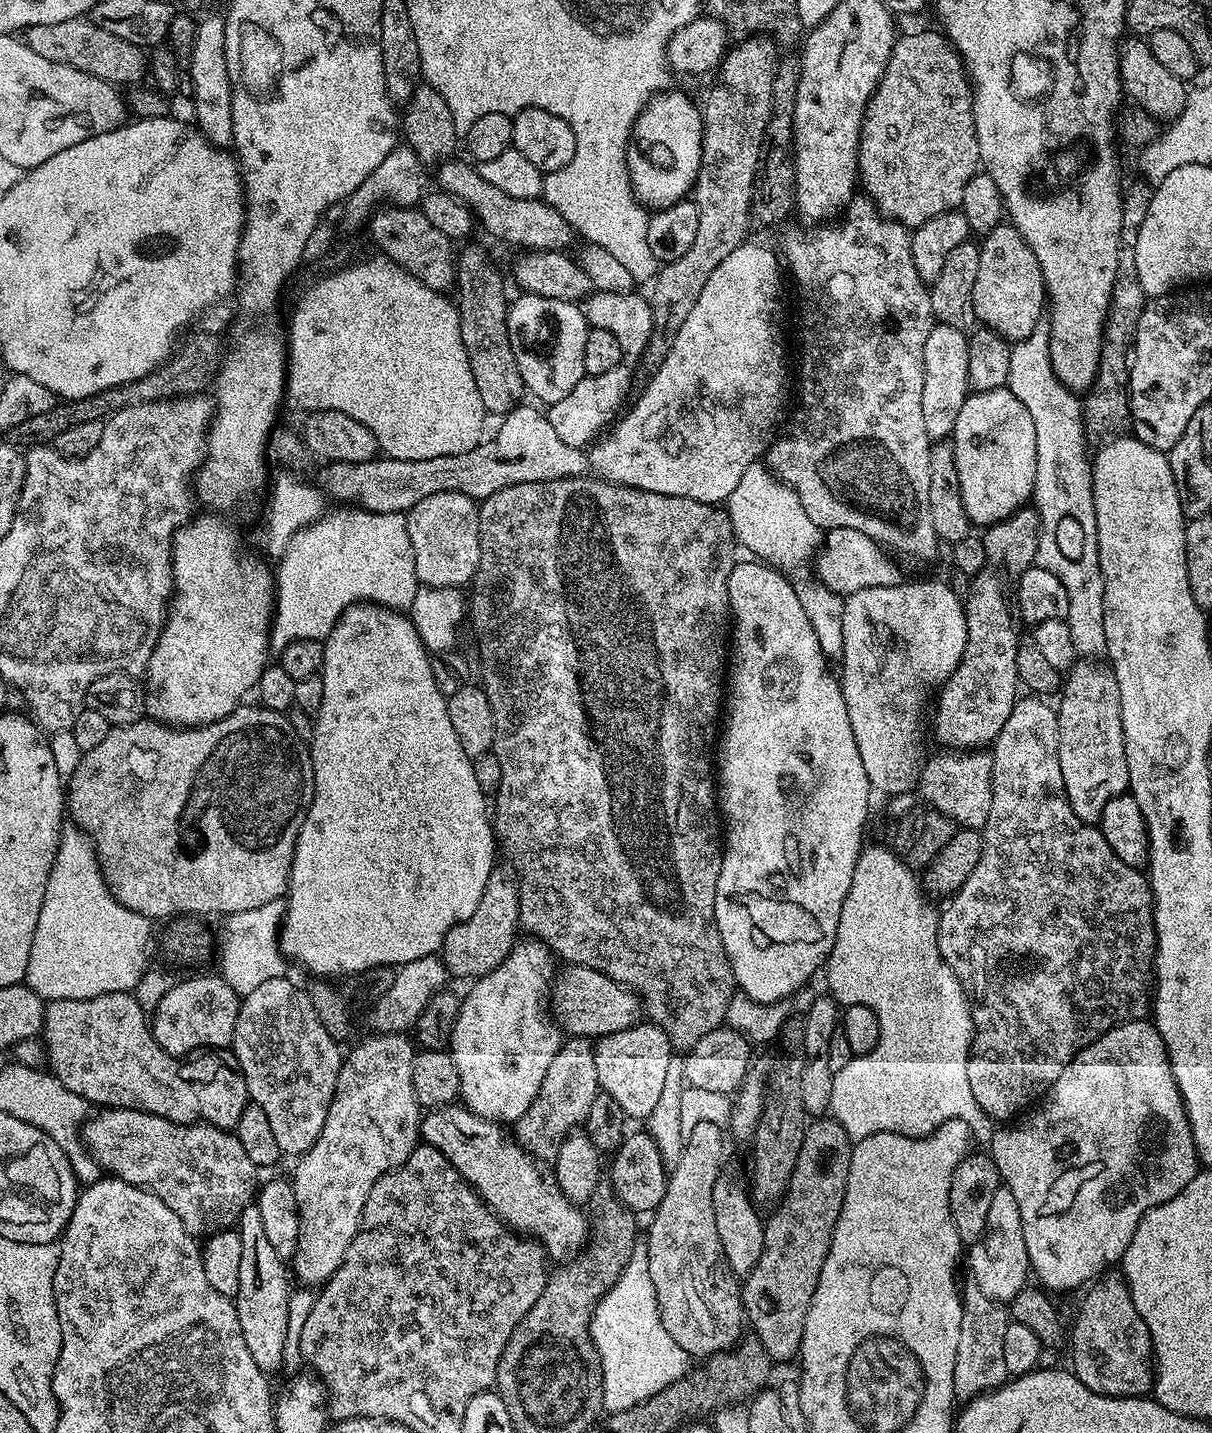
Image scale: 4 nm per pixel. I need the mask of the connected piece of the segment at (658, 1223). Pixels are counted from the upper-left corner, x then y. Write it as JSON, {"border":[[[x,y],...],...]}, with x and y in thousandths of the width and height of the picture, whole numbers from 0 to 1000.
{"border":[[[576,782],[569,787],[568,793],[564,796],[563,805],[554,816],[550,833],[546,836],[545,841],[541,842],[540,846],[537,846],[536,851],[538,851],[538,855],[535,856],[535,863],[533,863],[536,895],[540,895],[540,903],[543,909],[545,922],[546,925],[550,925],[550,931],[553,931],[553,934],[556,934],[556,936],[559,936],[559,939],[563,939],[563,942],[566,942],[568,947],[571,948],[574,948],[574,946],[583,948],[590,946],[591,943],[600,943],[601,941],[605,940],[611,934],[612,929],[611,930],[611,926],[613,927],[616,924],[614,911],[611,909],[611,897],[606,893],[606,889],[601,886],[601,881],[597,879],[596,867],[592,867],[592,856],[589,856],[589,828],[596,822],[594,814],[597,812],[597,792],[599,793],[598,788],[593,787],[587,783]]]}

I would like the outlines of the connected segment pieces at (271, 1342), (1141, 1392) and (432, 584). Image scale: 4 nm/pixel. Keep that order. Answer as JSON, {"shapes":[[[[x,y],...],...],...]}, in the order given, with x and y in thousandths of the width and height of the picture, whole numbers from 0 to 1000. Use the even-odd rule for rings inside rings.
{"shapes":[[[[210,839],[205,840],[203,844],[200,844],[196,859],[200,864],[200,879],[196,880],[196,900],[193,905],[196,925],[200,925],[200,934],[203,934],[203,942],[206,942],[210,953],[213,953],[213,956],[219,959],[230,958],[233,953],[236,937],[239,888],[235,880],[226,875],[226,870],[223,870],[219,865],[216,844],[213,844]]],[[[921,886],[915,887],[894,903],[894,908],[888,917],[888,925],[884,927],[884,957],[897,969],[910,974],[944,974],[950,972],[952,969],[950,934],[939,914],[936,914],[927,890]]],[[[365,343],[348,348],[335,359],[338,381],[342,384],[344,405],[351,410],[380,410],[394,398],[396,389],[396,355],[381,343]]]]}

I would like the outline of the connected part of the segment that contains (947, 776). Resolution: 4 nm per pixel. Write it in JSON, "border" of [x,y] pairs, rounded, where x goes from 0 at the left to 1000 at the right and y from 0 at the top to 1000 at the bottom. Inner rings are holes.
{"border":[[[776,523],[773,528],[767,527],[762,531],[757,545],[757,555],[765,563],[781,568],[785,574],[792,578],[810,579],[814,571],[817,571],[817,557],[818,556],[818,526],[815,523]]]}

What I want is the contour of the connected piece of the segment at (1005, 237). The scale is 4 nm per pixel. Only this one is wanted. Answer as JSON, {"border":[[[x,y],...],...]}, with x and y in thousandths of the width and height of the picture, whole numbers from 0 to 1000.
{"border":[[[832,155],[817,161],[807,172],[807,194],[804,194],[802,206],[806,224],[833,239],[848,236],[860,225],[863,216],[863,199],[853,174],[847,172],[843,163]]]}

